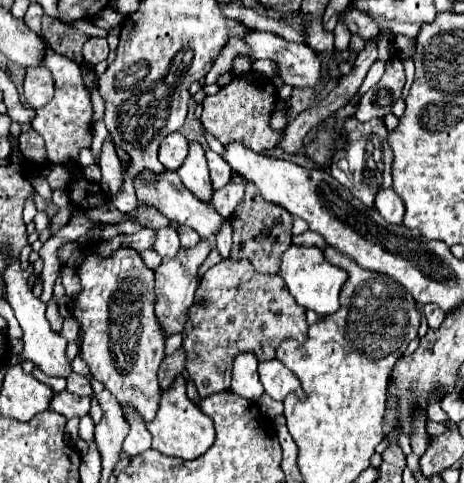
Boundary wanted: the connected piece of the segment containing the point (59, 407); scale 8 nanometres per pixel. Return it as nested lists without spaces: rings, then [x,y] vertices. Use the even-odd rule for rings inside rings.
[[[61,392],[61,394],[55,394],[53,400],[51,400],[51,406],[49,406],[53,412],[59,412],[63,414],[67,420],[69,418],[83,418],[89,414],[89,408],[91,408],[91,398],[81,398],[81,396],[73,396],[69,392]]]

